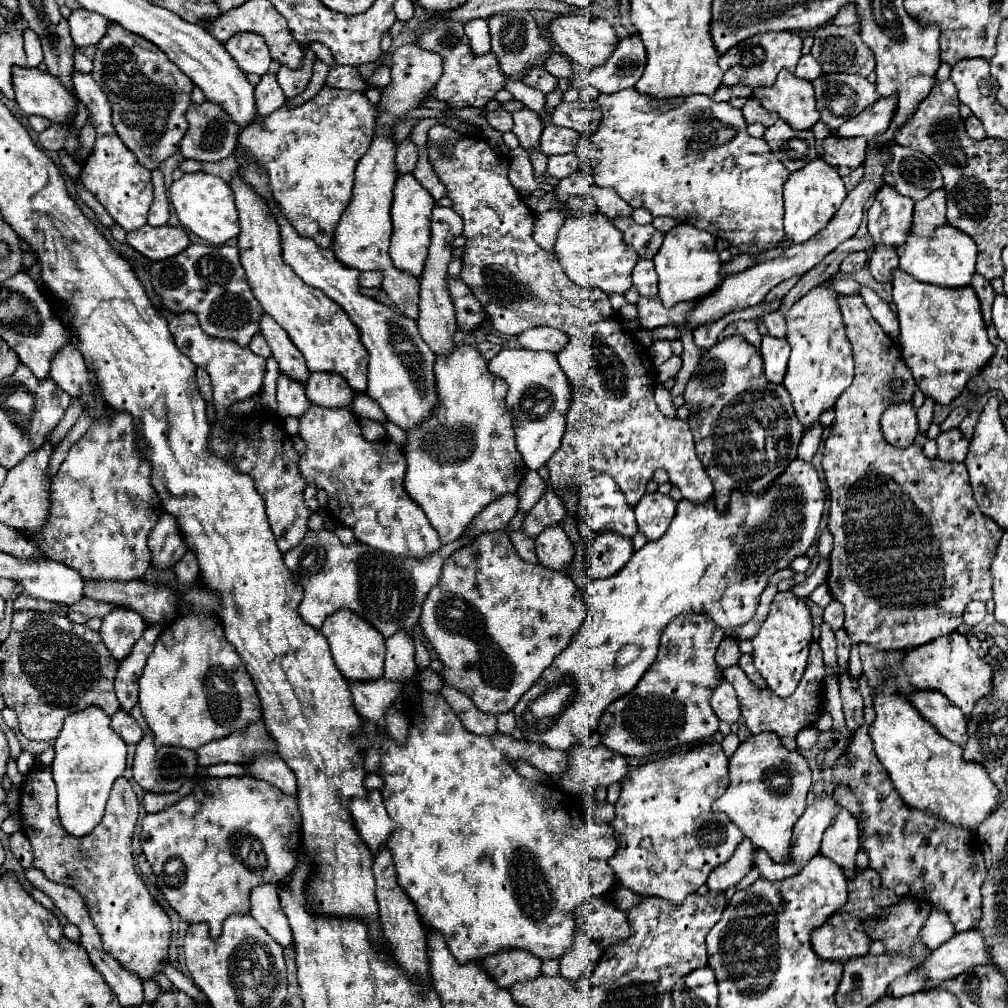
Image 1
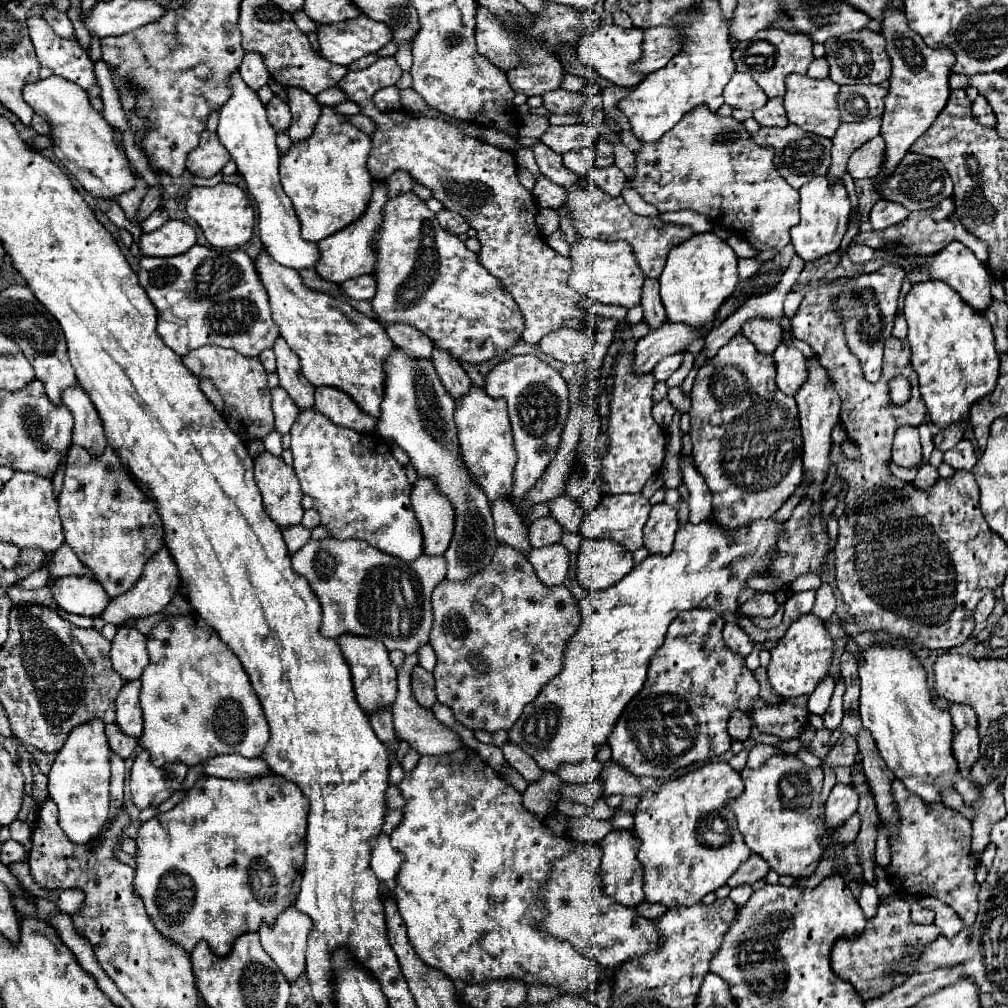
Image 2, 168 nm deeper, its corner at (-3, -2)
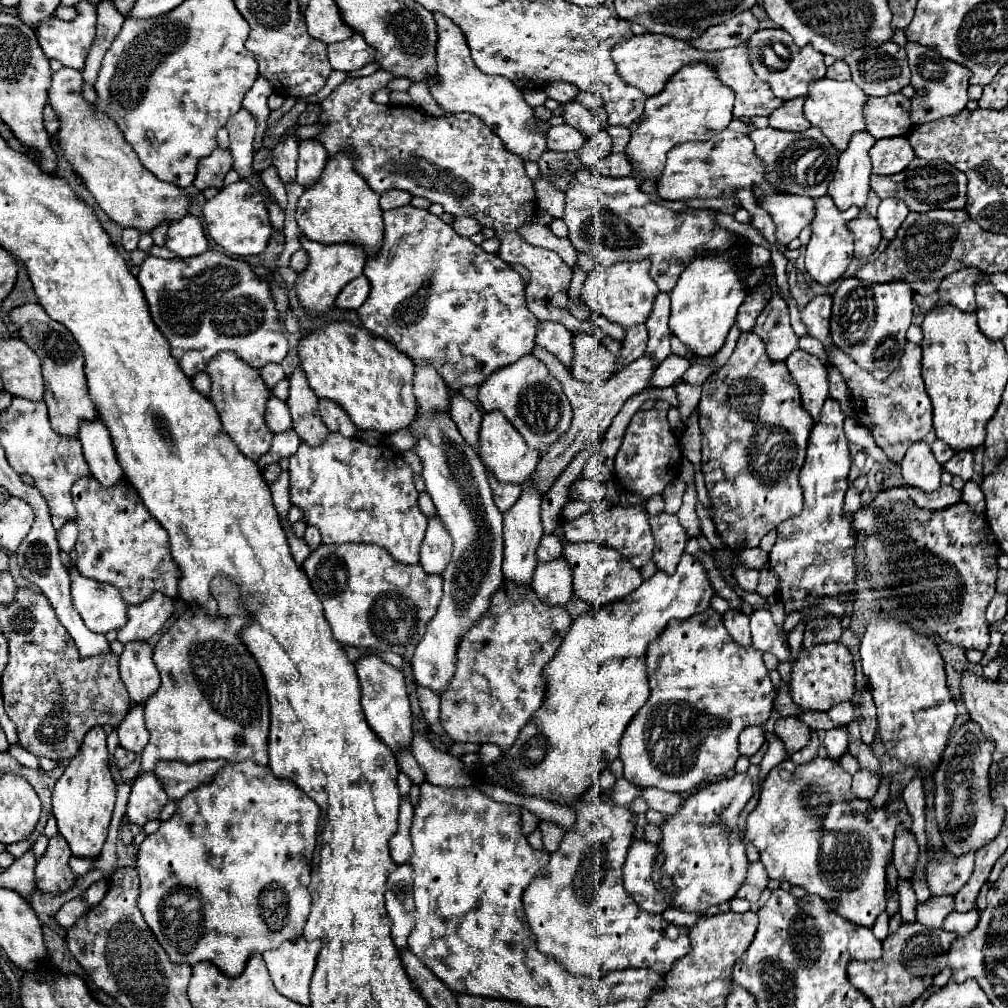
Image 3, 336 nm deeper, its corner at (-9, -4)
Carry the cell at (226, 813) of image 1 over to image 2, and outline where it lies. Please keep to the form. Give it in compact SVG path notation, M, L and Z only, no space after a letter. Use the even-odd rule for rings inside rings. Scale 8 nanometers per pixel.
M202 776L196 786L192 786L192 790L186 792L186 796L182 798L182 802L178 802L172 810L156 814L154 818L146 820L140 830L138 830L138 856L136 856L136 878L134 878L134 890L136 894L142 898L146 912L150 914L150 918L154 920L154 924L158 926L158 930L172 938L178 940L180 946L184 946L184 950L190 954L192 948L200 942L206 940L214 954L226 956L230 952L230 946L234 942L234 938L238 938L244 932L258 932L258 926L262 924L262 920L266 920L268 924L272 924L276 920L276 916L296 900L298 890L300 890L300 878L302 878L302 870L304 870L304 840L306 840L306 814L308 814L308 802L302 796L302 792L298 790L298 786L294 786L294 782L282 778L282 776L266 776L264 780L254 780L254 782L236 782L236 780L226 780L226 778L214 778L214 776Z

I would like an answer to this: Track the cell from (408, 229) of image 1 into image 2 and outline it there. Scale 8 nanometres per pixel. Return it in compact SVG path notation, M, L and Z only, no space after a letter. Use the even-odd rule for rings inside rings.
M414 192L398 194L386 202L384 222L376 236L378 266L374 278L378 292L372 300L372 308L382 322L408 322L422 330L438 348L450 350L454 358L464 362L484 362L494 356L502 356L514 342L520 340L524 320L510 294L502 290L500 282L478 264L474 252L470 252L462 240L440 228L434 212Z

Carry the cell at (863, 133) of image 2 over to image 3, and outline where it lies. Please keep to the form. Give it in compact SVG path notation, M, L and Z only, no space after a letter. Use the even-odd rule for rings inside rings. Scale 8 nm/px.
M860 132L852 136L846 152L840 154L838 168L834 172L832 184L828 186L828 196L834 200L838 210L866 204L872 174L868 150L874 146L874 142L876 140L868 132Z

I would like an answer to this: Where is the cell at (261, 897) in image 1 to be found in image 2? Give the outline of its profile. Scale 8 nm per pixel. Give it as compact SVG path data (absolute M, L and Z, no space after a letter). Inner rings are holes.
M292 904L276 918L272 926L264 922L258 930L264 950L278 964L288 982L296 980L304 972L306 936L310 932L310 924L310 918Z

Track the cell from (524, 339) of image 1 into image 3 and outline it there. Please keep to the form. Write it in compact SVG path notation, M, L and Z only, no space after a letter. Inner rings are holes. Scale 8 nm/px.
M592 334L574 336L572 376L582 382L602 384L616 372L616 360Z

